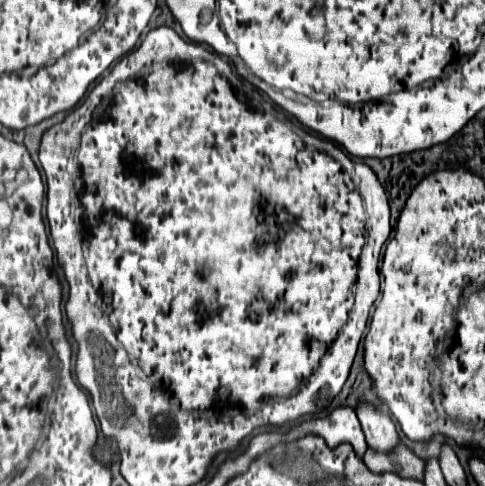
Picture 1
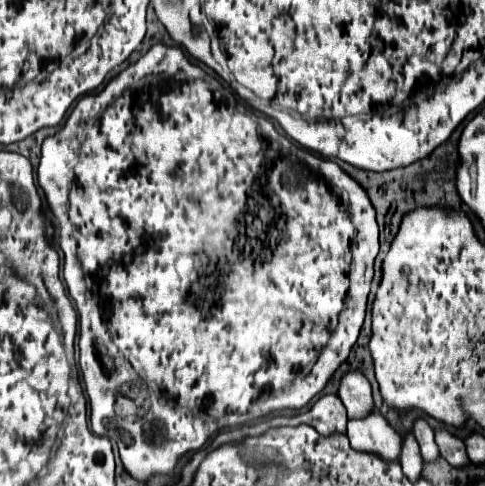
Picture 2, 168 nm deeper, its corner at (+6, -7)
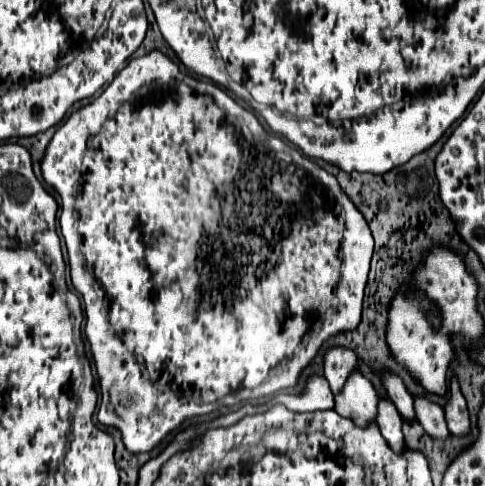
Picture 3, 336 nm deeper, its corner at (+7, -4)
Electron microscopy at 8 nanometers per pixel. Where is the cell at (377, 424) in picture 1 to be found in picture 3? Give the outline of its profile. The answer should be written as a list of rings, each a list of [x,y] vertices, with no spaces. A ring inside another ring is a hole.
[[[345,346],[329,348],[323,356],[323,374],[329,380],[329,386],[335,394],[341,392],[345,380],[355,368],[357,368],[357,356],[353,350]]]

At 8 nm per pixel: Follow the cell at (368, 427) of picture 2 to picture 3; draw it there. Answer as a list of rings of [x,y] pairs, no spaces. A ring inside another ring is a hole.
[[[357,370],[349,378],[349,382],[345,382],[341,396],[335,396],[335,410],[355,424],[367,426],[369,422],[375,422],[377,400],[379,396],[373,384],[361,374],[361,370]]]

